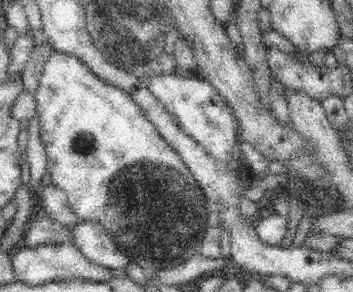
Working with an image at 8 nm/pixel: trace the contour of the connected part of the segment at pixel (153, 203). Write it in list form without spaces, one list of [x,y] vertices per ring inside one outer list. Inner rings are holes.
[[[54,51],[43,64],[39,84],[35,94],[33,94],[36,104],[36,116],[39,120],[40,140],[45,148],[48,167],[47,172],[51,174],[51,184],[65,191],[67,195],[67,203],[71,207],[71,211],[75,213],[76,224],[87,222],[97,222],[103,225],[103,229],[115,242],[115,245],[127,255],[129,262],[135,262],[143,268],[147,273],[152,271],[160,271],[163,269],[173,268],[177,265],[186,263],[189,258],[194,257],[200,252],[200,246],[204,239],[205,233],[209,228],[208,210],[210,204],[207,203],[202,187],[195,180],[190,168],[183,162],[183,159],[175,153],[157,132],[157,129],[147,120],[147,117],[142,113],[139,105],[125,91],[122,91],[116,86],[111,86],[102,79],[95,76],[88,68],[73,56]]]

